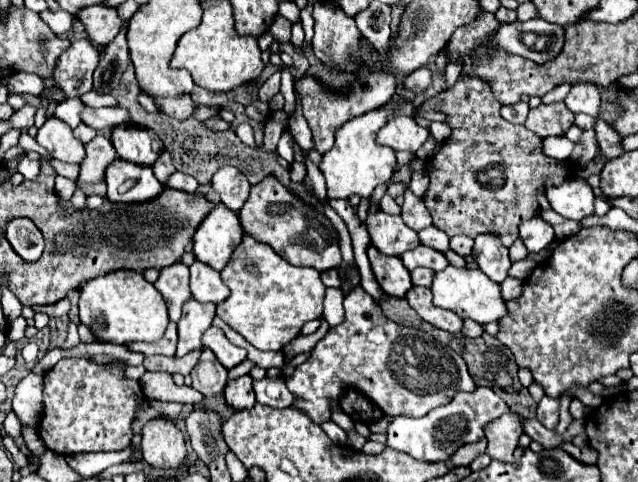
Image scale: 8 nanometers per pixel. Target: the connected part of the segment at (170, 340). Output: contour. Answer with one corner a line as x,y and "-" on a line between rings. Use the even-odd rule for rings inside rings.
169,324
165,336
159,342
147,344
147,342
135,342
135,344
127,344
131,350
135,352
143,352
145,356
153,356
153,354
163,354
163,356
173,356
175,348
177,348
177,324

